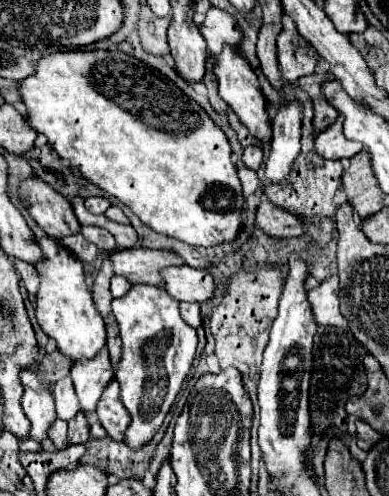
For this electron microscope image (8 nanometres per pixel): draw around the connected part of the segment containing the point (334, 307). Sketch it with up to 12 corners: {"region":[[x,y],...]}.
{"region":[[333,275],[309,291],[317,325],[343,327],[339,279]]}

